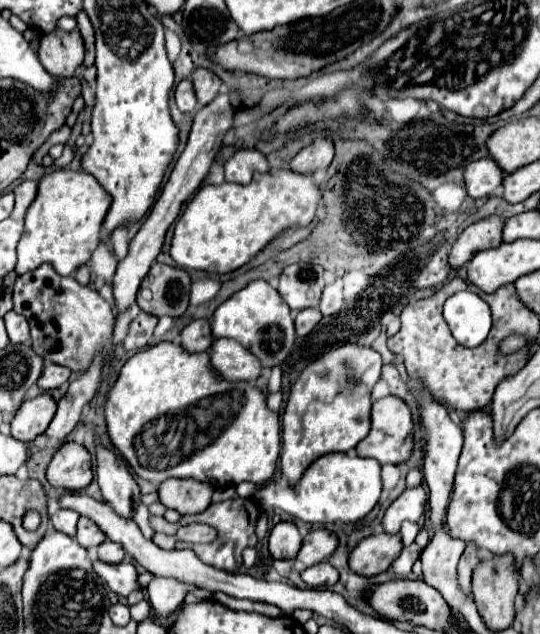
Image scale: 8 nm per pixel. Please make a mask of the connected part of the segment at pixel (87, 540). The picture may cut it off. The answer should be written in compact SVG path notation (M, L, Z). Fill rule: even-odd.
M80 517L78 521L78 533L76 533L76 541L86 547L86 549L94 549L98 547L102 541L106 539L106 535L100 531L100 527L88 519L88 517Z

